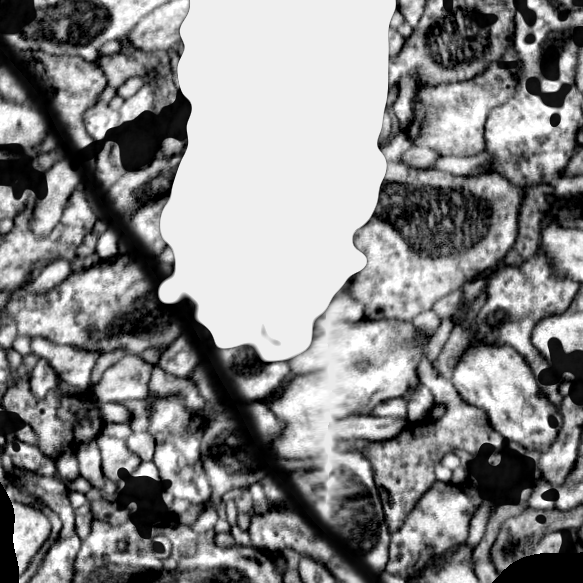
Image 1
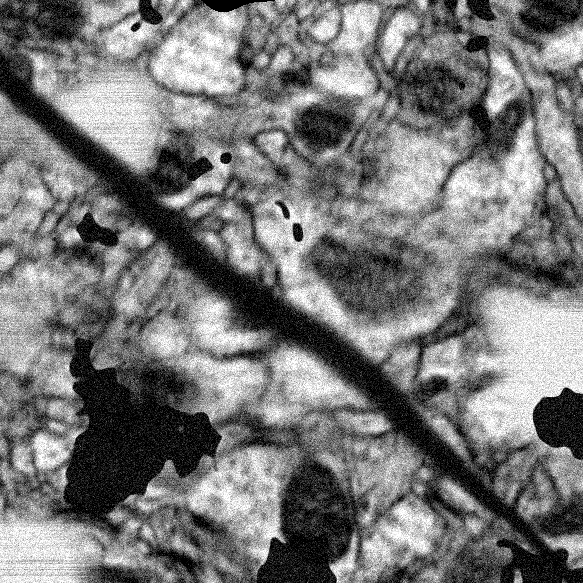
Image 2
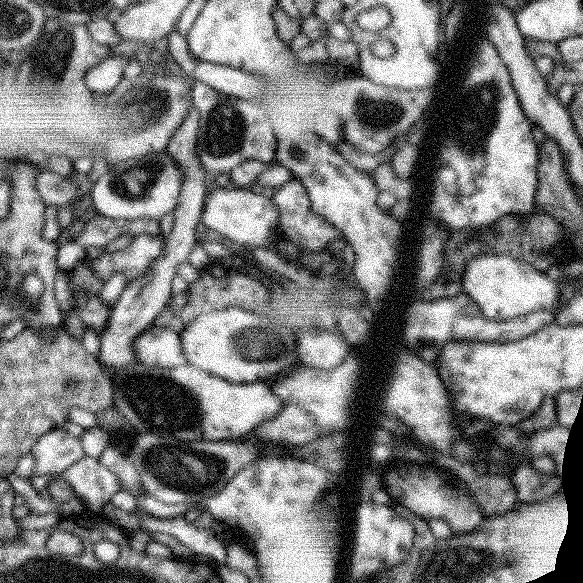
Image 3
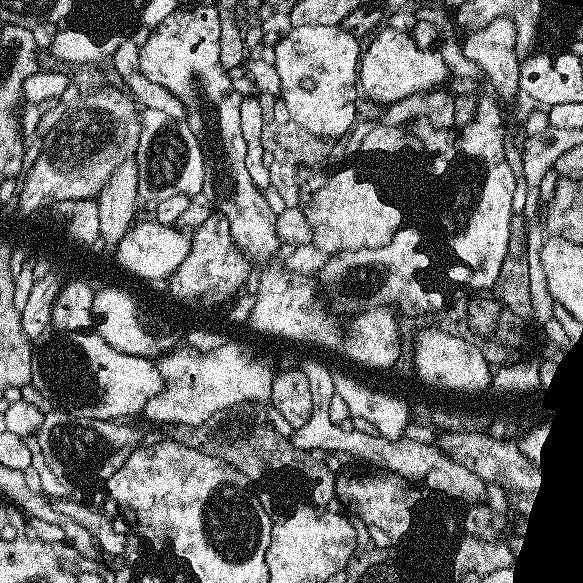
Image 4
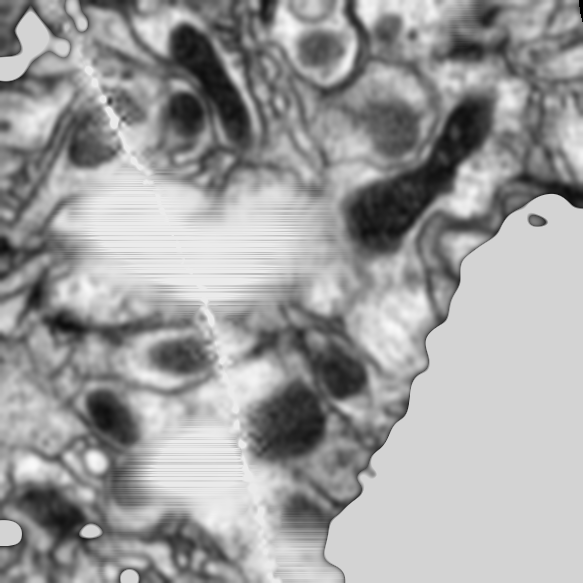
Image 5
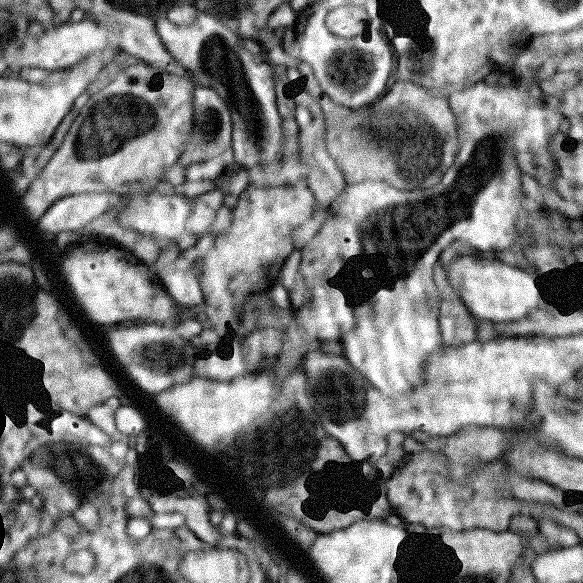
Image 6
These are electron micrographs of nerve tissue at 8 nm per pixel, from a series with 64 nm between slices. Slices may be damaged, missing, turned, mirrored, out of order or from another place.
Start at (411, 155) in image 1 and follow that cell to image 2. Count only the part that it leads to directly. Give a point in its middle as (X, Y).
(358, 210)

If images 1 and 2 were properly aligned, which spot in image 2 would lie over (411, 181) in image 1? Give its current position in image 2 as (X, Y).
(363, 237)

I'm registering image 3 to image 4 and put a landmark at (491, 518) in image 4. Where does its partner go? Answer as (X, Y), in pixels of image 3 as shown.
(548, 491)

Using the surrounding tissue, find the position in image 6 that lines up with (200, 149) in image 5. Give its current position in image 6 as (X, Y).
(216, 166)

